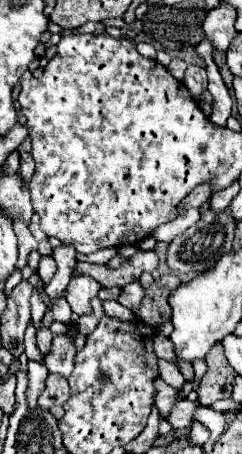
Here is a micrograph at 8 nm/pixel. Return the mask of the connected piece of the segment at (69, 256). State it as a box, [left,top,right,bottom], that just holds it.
[46,244,78,298]

